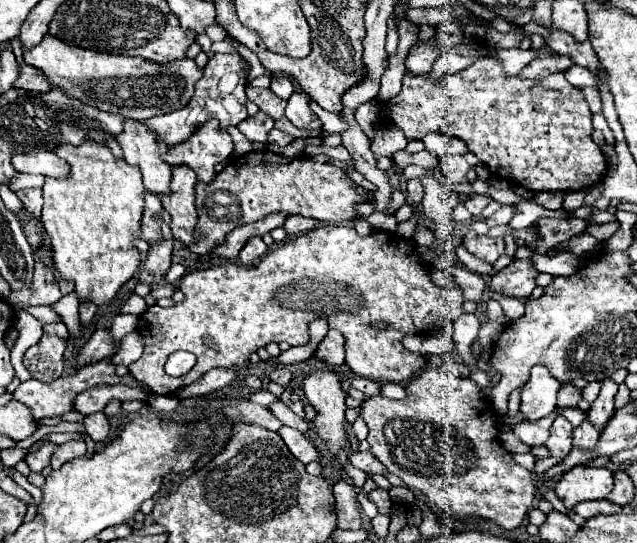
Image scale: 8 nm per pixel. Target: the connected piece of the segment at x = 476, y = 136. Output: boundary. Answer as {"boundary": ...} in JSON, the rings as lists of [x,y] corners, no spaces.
{"boundary":[[[482,56],[468,68],[448,74],[438,84],[430,80],[430,74],[410,74],[406,70],[402,90],[398,96],[382,102],[380,118],[386,124],[394,124],[406,136],[406,140],[422,140],[428,132],[442,132],[446,136],[460,138],[468,144],[470,152],[498,178],[538,192],[568,192],[596,186],[608,166],[600,146],[592,140],[592,112],[580,88],[574,88],[562,72],[544,78],[524,78],[520,74],[508,76],[502,70],[498,56]]]}

